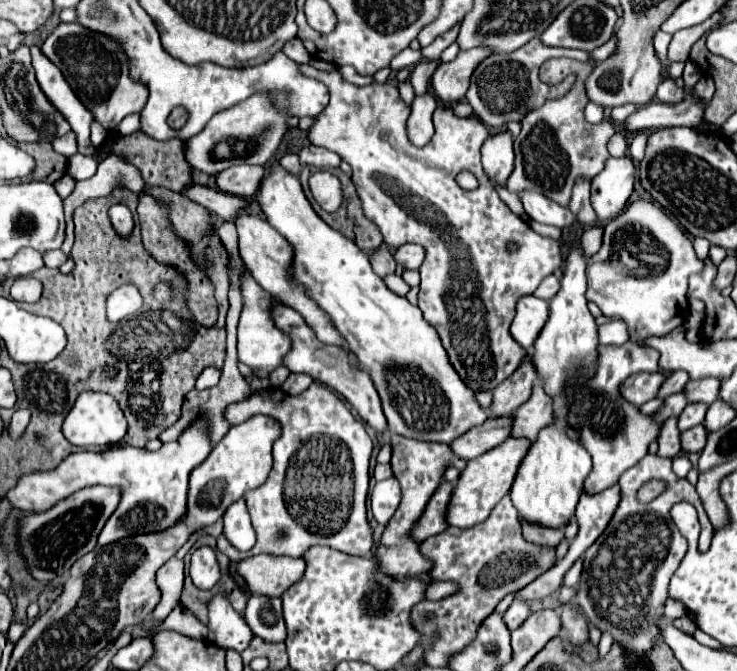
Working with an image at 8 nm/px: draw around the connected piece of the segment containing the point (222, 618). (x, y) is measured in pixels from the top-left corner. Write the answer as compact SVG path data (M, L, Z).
M216 594L208 604L208 642L224 650L242 652L252 636L252 630L232 608L228 596Z

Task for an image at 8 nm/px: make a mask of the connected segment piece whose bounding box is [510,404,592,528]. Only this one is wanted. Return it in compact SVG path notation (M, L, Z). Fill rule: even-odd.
M560 404L556 410L556 422L540 430L538 440L532 442L530 452L524 456L522 466L518 468L510 498L522 522L544 528L564 528L574 518L582 484L592 470L592 460L578 442L566 438L566 408L568 404Z

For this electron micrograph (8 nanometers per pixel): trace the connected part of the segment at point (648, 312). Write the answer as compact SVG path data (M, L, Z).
M638 200L632 202L622 214L618 214L614 220L610 220L604 226L604 244L600 252L596 252L588 262L600 262L612 266L618 274L622 274L620 280L606 284L602 290L592 290L588 288L586 298L594 302L604 316L608 318L620 318L628 324L630 340L636 344L642 344L646 336L664 336L670 330L678 328L684 322L684 316L688 312L688 278L694 272L702 270L702 260L696 256L692 242L688 236L652 202Z

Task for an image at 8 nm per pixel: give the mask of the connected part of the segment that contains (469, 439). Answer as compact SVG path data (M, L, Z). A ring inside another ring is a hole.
M512 416L488 418L478 428L472 428L470 432L466 432L466 436L460 436L458 440L454 440L454 444L450 444L450 448L458 458L472 460L472 458L484 454L486 450L496 448L506 438L510 438L512 422L514 422Z

